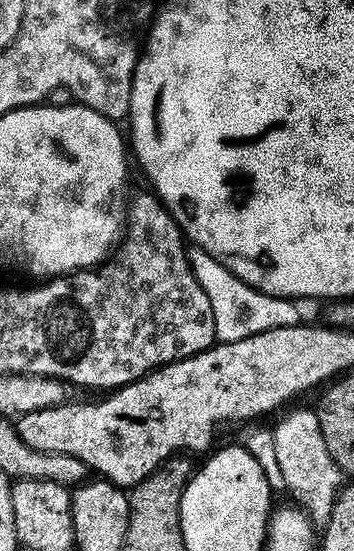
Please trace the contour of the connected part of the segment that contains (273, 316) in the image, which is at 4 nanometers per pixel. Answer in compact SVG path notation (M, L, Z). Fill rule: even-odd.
M191 251L190 265L194 267L196 282L200 282L200 286L214 304L212 322L214 335L219 341L239 340L248 338L252 334L260 334L264 330L291 327L289 299L270 296L266 292L261 292L259 288L248 286L241 278L233 276L219 257L209 256L207 252Z

